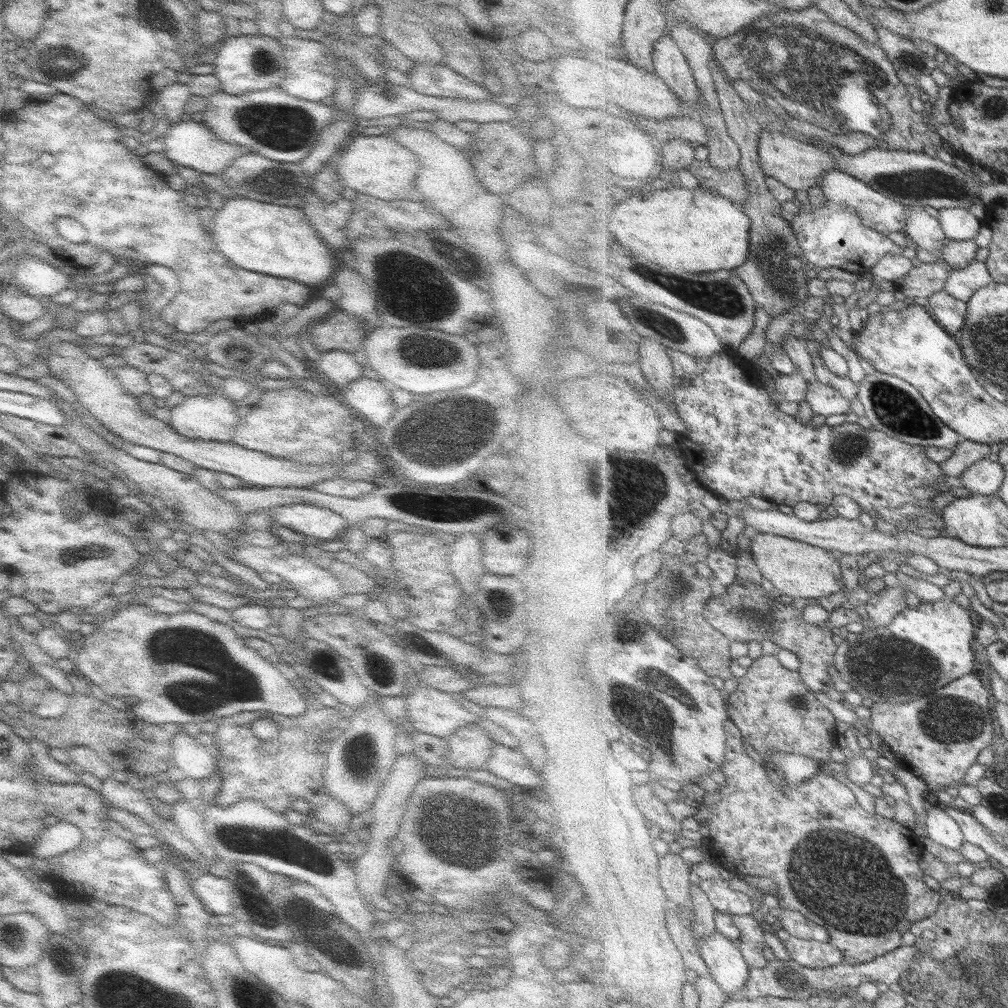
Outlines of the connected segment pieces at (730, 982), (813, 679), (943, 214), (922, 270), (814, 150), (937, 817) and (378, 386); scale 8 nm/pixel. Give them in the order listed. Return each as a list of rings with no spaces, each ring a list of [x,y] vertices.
[[[721,934],[698,939],[697,946],[710,967],[714,979],[724,987],[728,996],[742,994],[742,989],[750,981],[751,966],[745,954],[733,939]]]
[[[735,579],[728,586],[727,592],[721,597],[712,597],[706,605],[706,619],[733,641],[764,642],[771,641],[778,649],[794,652],[801,661],[799,672],[812,692],[828,693],[834,689],[834,680],[830,674],[830,666],[835,666],[835,655],[839,648],[839,640],[832,636],[833,628],[846,627],[852,622],[862,623],[865,612],[844,605],[832,610],[830,619],[822,626],[809,625],[805,621],[804,610],[796,605],[783,604],[770,597],[768,592],[755,583],[748,583],[742,579]]]
[[[943,209],[939,214],[943,230],[951,240],[974,240],[980,234],[984,220],[976,218],[969,209]]]
[[[941,262],[922,263],[907,276],[894,282],[895,288],[910,299],[927,298],[945,291],[951,273]]]
[[[763,132],[761,144],[761,165],[765,174],[780,180],[792,190],[807,191],[810,188],[821,186],[821,181],[834,170],[839,170],[837,159],[818,145],[800,142],[778,132]]]
[[[944,807],[930,808],[926,821],[927,836],[946,848],[960,851],[967,841],[961,824]]]
[[[362,376],[348,384],[339,394],[344,402],[364,414],[374,426],[384,428],[397,411],[392,391],[382,381]]]

